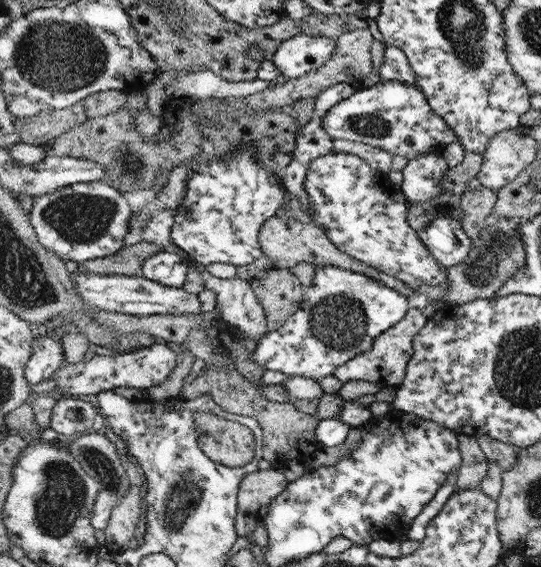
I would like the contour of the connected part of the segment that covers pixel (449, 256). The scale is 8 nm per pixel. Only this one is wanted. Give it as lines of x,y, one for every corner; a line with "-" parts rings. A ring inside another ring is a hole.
435,217
418,234
435,260
447,268
458,267
472,250
472,243
462,222
453,218

